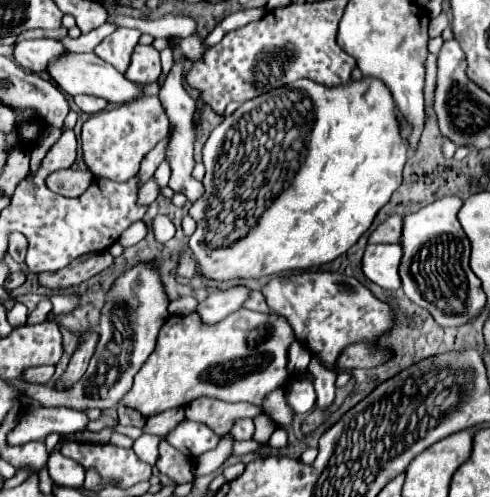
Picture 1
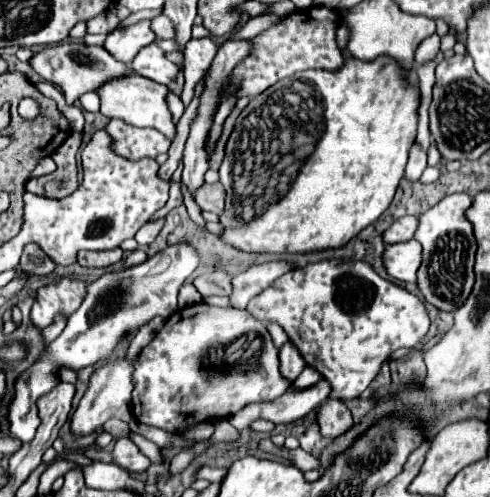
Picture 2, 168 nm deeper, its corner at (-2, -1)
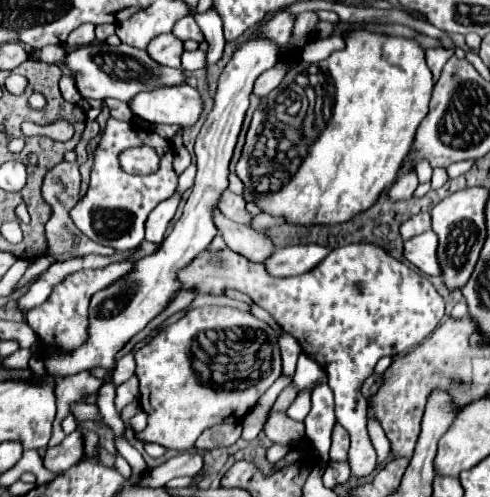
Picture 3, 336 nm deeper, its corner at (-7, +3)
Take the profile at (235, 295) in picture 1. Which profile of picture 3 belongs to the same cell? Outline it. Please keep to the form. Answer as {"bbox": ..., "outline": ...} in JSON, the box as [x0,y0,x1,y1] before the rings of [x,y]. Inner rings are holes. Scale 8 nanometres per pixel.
{"bbox":[265,244,333,276],"outline":[[[295,244],[275,250],[275,254],[265,260],[267,270],[273,276],[297,276],[313,270],[327,258],[333,248],[325,248],[319,244]]]}

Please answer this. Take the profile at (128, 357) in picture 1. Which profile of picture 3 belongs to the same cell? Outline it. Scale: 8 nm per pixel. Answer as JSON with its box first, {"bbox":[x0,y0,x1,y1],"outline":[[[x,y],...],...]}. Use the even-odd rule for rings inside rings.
{"bbox":[43,430,83,474],"outline":[[[75,430],[59,446],[47,448],[43,466],[53,474],[63,474],[73,464],[77,464],[81,460],[81,456],[83,456],[83,436]]]}

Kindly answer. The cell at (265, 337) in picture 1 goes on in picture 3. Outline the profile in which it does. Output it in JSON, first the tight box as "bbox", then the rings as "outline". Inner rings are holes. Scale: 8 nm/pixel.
{"bbox":[135,306,281,450],"outline":[[[203,306],[187,312],[185,318],[157,334],[135,354],[137,378],[141,384],[141,408],[149,412],[145,430],[135,432],[139,442],[157,442],[171,450],[191,450],[199,434],[215,424],[237,424],[255,406],[259,396],[279,378],[281,354],[275,330],[249,312],[229,306]]]}

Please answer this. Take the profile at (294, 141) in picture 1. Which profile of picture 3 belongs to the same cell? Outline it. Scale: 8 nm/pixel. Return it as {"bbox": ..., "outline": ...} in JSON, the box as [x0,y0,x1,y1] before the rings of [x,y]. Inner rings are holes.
{"bbox":[235,28,433,226],"outline":[[[365,28],[349,30],[343,36],[343,40],[345,40],[345,48],[343,50],[333,52],[329,58],[325,58],[325,60],[321,60],[317,64],[297,62],[287,72],[283,82],[275,90],[269,92],[269,96],[265,98],[265,104],[253,114],[253,122],[251,122],[251,128],[247,132],[243,154],[241,154],[241,160],[237,162],[237,168],[235,168],[239,180],[245,184],[245,198],[253,200],[267,214],[285,216],[287,222],[291,222],[291,224],[301,224],[301,226],[309,226],[309,224],[339,224],[339,222],[351,220],[361,210],[367,210],[369,206],[373,206],[375,200],[379,198],[379,194],[397,180],[399,168],[401,168],[405,156],[411,150],[411,142],[415,138],[415,132],[417,132],[421,120],[427,116],[427,110],[429,110],[433,78],[431,78],[431,70],[429,70],[429,66],[425,62],[425,50],[419,46],[417,40],[403,38],[403,36],[389,36],[389,34],[369,32]]]}

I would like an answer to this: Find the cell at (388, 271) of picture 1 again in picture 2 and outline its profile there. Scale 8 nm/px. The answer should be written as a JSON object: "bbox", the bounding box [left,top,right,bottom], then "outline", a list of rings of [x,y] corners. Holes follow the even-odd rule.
{"bbox":[382,240,422,282],"outline":[[[416,240],[386,246],[382,254],[386,274],[398,282],[414,282],[416,270],[420,266],[420,254],[422,246],[418,246]]]}

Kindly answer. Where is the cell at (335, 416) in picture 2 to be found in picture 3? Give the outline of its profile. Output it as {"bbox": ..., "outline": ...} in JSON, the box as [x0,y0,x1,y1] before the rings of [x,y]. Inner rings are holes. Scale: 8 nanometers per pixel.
{"bbox":[329,424,349,462],"outline":[[[335,424],[329,460],[331,460],[331,462],[335,462],[335,460],[347,462],[347,450],[349,450],[349,434],[347,434],[347,430],[343,430],[343,426],[337,426],[337,424]]]}

